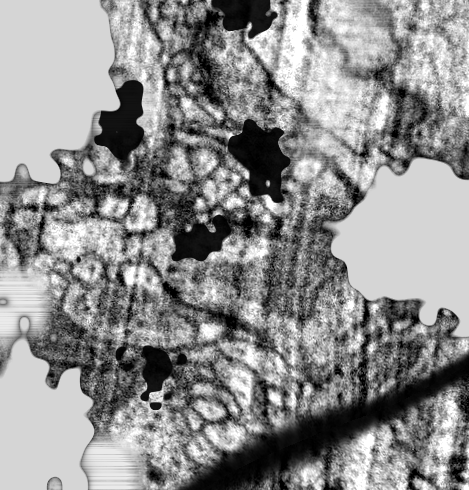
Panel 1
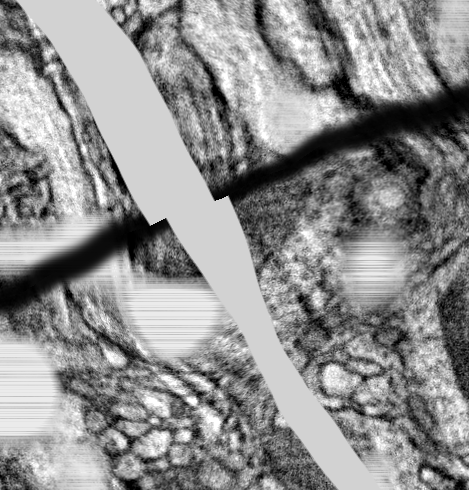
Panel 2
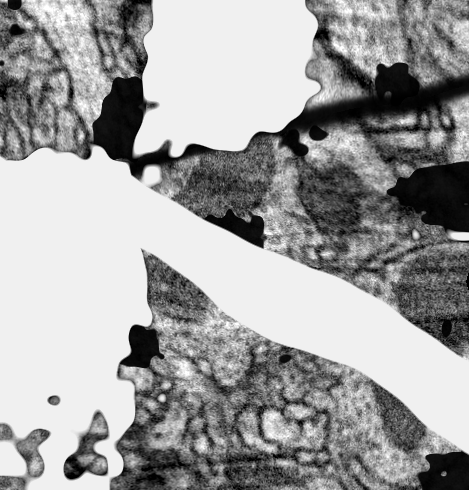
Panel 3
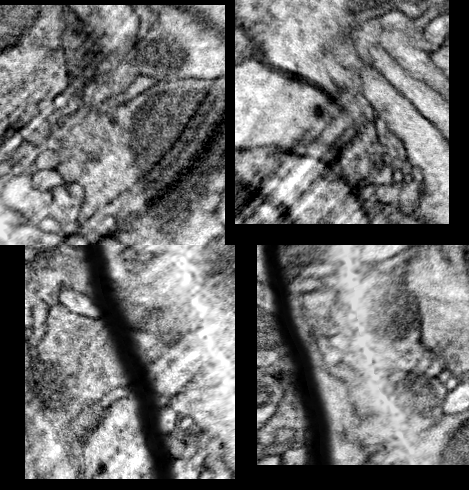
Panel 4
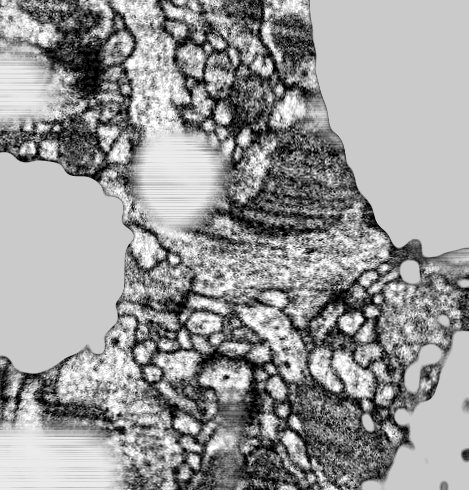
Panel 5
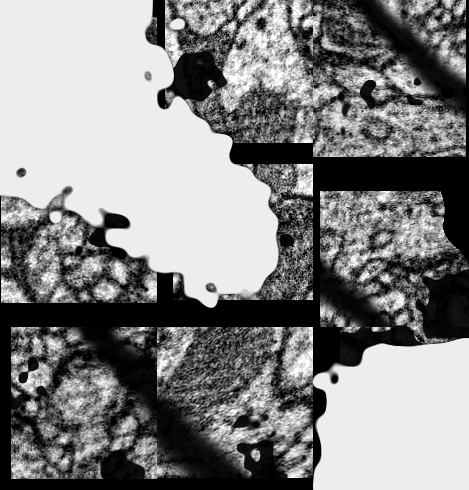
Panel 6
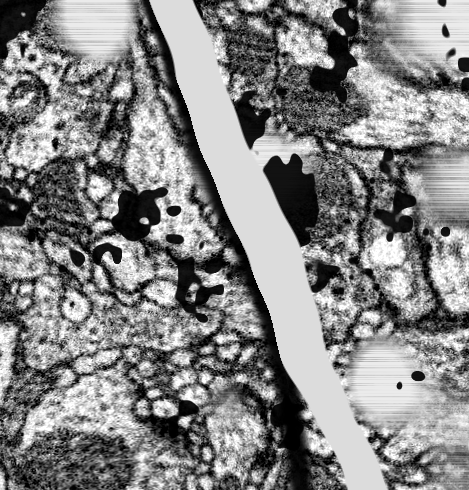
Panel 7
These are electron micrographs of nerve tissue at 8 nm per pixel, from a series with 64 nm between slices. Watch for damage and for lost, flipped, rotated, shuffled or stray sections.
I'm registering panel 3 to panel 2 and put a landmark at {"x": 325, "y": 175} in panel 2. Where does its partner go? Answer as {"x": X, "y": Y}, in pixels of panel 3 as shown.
{"x": 286, "y": 161}

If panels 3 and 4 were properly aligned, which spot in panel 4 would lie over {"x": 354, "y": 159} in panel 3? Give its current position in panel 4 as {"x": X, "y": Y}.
{"x": 338, "y": 215}

